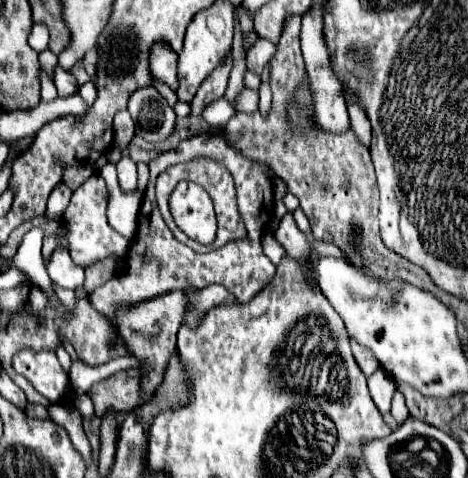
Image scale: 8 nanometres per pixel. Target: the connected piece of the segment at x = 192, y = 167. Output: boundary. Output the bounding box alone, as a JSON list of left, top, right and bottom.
[157,159,245,251]

